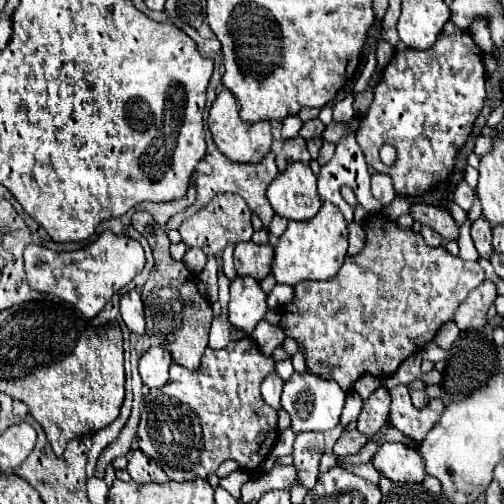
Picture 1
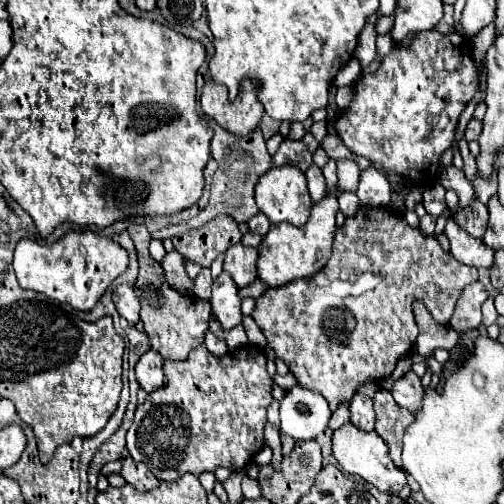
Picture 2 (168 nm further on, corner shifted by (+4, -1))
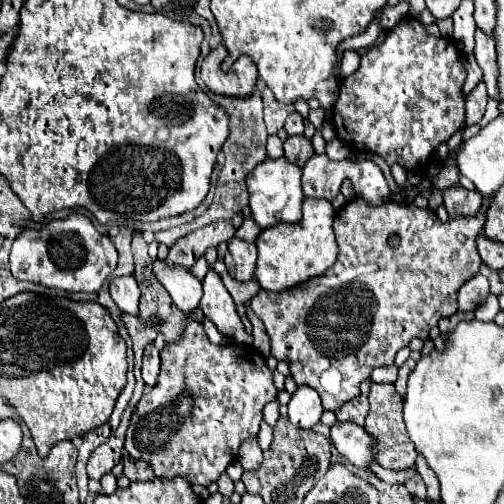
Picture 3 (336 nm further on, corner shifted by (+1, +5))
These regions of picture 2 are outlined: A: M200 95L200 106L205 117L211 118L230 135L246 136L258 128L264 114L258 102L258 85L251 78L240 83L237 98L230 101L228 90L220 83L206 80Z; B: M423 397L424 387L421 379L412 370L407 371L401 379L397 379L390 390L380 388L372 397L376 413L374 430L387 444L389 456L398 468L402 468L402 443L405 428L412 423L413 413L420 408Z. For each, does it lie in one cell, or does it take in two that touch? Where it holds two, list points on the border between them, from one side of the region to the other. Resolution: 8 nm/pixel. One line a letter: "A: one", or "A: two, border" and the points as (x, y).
A: one
B: two, border (390, 389), (392, 398), (400, 406), (412, 413)

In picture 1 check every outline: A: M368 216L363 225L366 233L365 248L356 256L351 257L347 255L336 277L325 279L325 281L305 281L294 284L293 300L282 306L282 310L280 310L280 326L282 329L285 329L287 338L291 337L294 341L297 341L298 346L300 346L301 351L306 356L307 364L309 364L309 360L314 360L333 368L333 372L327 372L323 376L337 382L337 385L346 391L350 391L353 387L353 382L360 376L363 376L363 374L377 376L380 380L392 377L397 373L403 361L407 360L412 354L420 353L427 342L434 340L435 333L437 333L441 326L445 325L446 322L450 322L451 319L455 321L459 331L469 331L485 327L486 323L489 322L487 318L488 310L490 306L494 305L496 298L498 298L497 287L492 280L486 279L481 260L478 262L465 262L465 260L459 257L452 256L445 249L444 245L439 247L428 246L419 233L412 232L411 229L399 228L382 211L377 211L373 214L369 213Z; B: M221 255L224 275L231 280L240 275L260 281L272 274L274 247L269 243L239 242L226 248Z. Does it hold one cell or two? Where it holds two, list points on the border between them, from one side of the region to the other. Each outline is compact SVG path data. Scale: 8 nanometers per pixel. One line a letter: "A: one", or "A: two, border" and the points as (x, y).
A: two, border (485, 278), (460, 302), (454, 311), (453, 318)
B: two, border (233, 246), (233, 265), (234, 270), (238, 274)

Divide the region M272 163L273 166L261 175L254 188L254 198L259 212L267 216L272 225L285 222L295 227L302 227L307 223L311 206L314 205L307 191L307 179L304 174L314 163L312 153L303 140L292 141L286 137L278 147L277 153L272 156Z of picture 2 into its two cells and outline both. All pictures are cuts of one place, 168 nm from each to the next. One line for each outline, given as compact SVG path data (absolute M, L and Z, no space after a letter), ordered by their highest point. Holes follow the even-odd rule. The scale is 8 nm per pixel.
M284 138L277 153L272 156L274 166L293 165L300 171L307 171L307 168L313 164L312 153L307 149L307 144L303 141L292 141Z
M273 165L258 179L254 188L254 198L259 212L267 216L272 225L285 222L295 227L302 227L307 223L311 206L314 205L307 190L304 171L298 170L293 165L283 165L282 167Z

